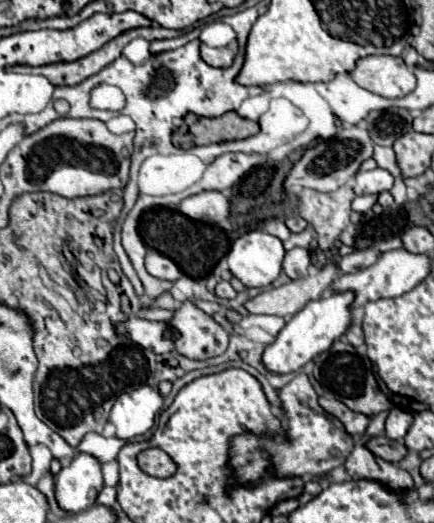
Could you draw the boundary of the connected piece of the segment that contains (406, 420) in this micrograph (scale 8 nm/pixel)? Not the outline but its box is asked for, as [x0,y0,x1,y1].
[385,408,413,440]

